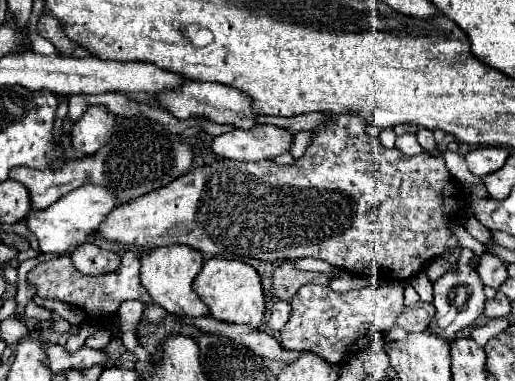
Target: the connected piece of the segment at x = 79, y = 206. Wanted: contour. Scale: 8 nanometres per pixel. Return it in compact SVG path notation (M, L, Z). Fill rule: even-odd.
M86 184L82 188L76 188L76 190L68 192L66 196L62 196L60 200L56 200L50 208L46 208L42 212L32 212L30 218L26 220L26 224L34 232L34 236L38 238L42 252L66 254L66 250L72 252L74 248L78 248L80 244L84 244L88 240L88 236L98 230L98 226L102 224L102 220L116 206L118 206L118 196L112 194L108 188Z

